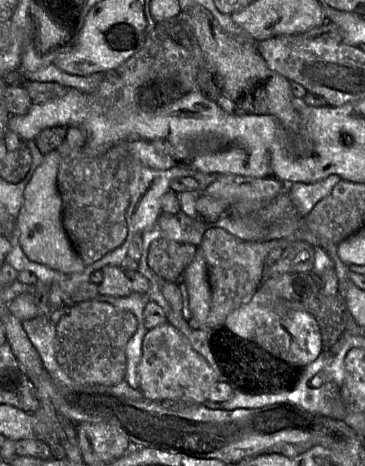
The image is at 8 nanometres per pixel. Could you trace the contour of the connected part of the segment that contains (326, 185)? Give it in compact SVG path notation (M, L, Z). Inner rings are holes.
M332 174L324 180L314 183L286 184L285 192L289 194L297 214L305 217L320 200L331 193L334 186L340 181L339 176Z

